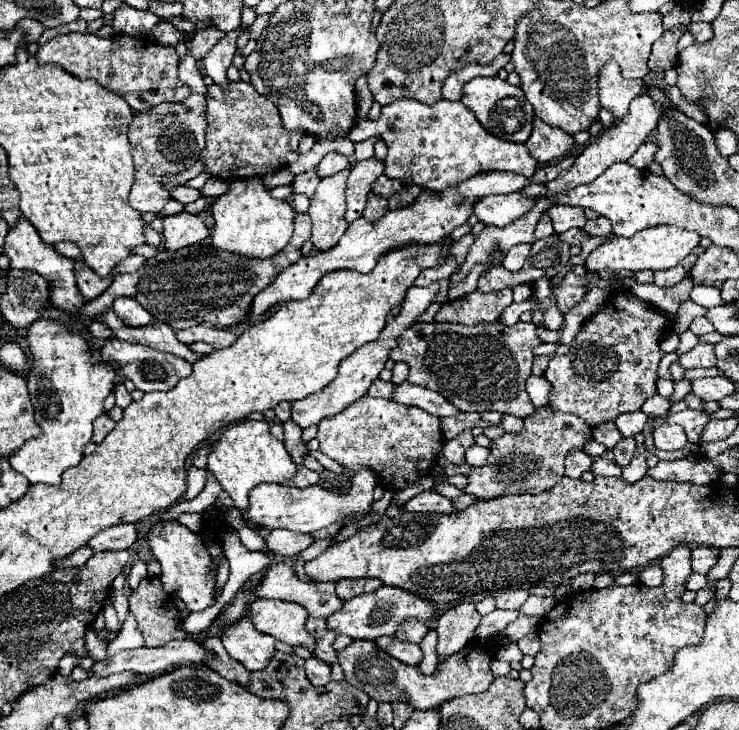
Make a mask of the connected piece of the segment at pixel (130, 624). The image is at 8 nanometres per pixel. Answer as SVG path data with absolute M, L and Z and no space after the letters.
M129 612L125 622L123 622L123 630L121 634L117 634L117 638L113 642L109 642L109 658L125 648L141 648L145 646L145 640L143 640L143 634L139 632L137 628L137 620L135 616Z

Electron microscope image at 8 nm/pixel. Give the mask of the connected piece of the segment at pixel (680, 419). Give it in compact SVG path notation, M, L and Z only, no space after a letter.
M683 410L683 412L679 412L679 414L673 414L673 416L669 416L667 420L655 420L655 428L657 426L661 426L661 424L679 424L679 426L683 426L685 428L685 432L687 432L687 440L691 442L691 444L699 444L701 442L701 434L703 434L703 428L705 428L705 424L711 420L711 416L705 412L705 410Z

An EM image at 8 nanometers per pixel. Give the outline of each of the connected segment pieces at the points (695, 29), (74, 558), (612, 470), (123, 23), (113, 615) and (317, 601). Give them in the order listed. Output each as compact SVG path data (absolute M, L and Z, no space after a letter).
M691 22L691 24L689 24L689 32L693 34L695 42L709 42L709 40L713 38L711 24L699 24L699 22Z
M83 546L77 552L73 552L71 556L63 558L61 562L55 562L55 568L77 568L77 566L83 566L91 556L93 556L93 550Z
M599 456L593 466L591 466L591 472L595 476L621 476L621 466L617 466L611 458L607 456Z
M121 4L113 12L113 30L127 36L147 36L157 22L159 16L155 16L153 12L143 12L127 4Z
M107 604L105 610L103 610L103 614L105 614L105 626L107 626L111 632L119 632L119 630L121 630L121 622L119 622L119 618L117 618L117 612L115 612L113 604Z
M277 562L267 568L255 588L255 596L297 602L313 618L327 618L343 604L343 600L339 600L335 594L333 582L307 584L297 578L293 566L289 566L287 562Z

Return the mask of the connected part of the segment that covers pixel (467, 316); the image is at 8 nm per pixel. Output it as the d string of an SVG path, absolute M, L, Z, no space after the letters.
M505 288L501 292L491 292L491 294L483 294L475 290L461 300L445 302L441 310L435 314L435 322L457 322L467 326L497 322L503 308L507 308L511 302L513 302L511 288Z

